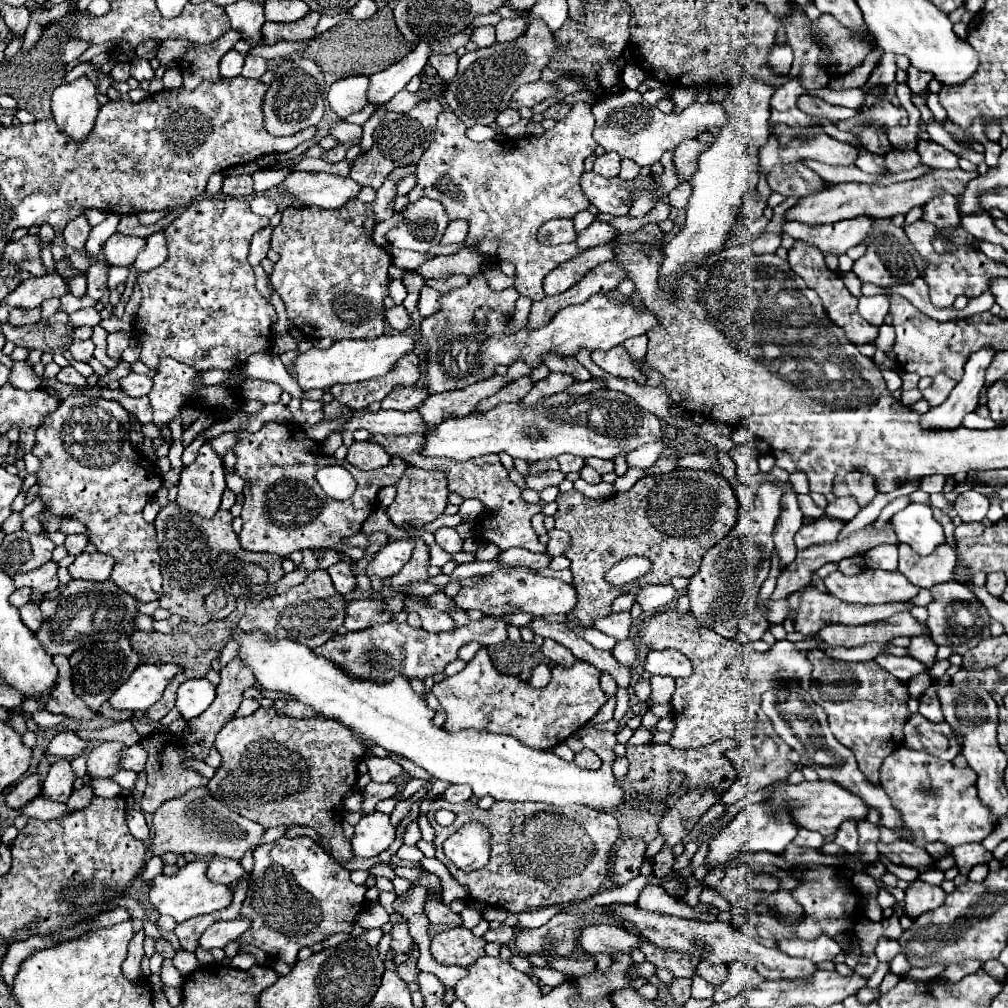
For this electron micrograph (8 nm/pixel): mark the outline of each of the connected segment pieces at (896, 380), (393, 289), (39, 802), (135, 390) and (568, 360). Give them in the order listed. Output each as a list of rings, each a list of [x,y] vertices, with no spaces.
[[[880,366],[880,370],[882,370],[882,374],[884,374],[884,380],[886,380],[886,384],[888,384],[890,392],[900,390],[900,386],[902,386],[900,376],[898,376],[894,370],[888,370],[888,368],[884,368],[884,366]]]
[[[390,280],[390,296],[394,298],[396,304],[402,304],[406,298],[406,288],[402,284],[402,280]]]
[[[42,796],[34,798],[30,804],[26,804],[20,814],[26,818],[38,818],[38,820],[54,820],[60,816],[66,816],[70,812],[70,808],[66,804],[58,804],[52,800],[44,800]]]
[[[130,372],[128,376],[120,378],[120,388],[122,388],[128,396],[132,396],[132,398],[140,398],[140,396],[146,396],[146,394],[150,392],[150,388],[152,388],[152,378]]]
[[[550,352],[550,356],[544,356],[544,364],[550,366],[552,372],[568,372],[568,374],[576,376],[578,382],[580,380],[586,382],[592,378],[592,374],[576,360],[576,356],[554,356],[554,352]]]

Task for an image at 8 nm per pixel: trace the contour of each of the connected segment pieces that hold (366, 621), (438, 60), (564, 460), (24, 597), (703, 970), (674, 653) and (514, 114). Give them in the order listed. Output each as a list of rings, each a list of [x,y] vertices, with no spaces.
[[[354,600],[348,604],[346,610],[346,620],[344,626],[348,632],[358,632],[358,630],[366,630],[374,624],[382,624],[388,622],[392,618],[392,614],[384,608],[384,602],[378,600]]]
[[[436,54],[428,60],[428,64],[432,68],[436,68],[438,76],[444,80],[444,84],[448,84],[450,80],[454,80],[456,76],[456,64],[458,64],[458,56],[456,54]]]
[[[562,454],[562,456],[558,456],[558,462],[560,462],[560,470],[564,474],[568,474],[568,472],[580,472],[582,466],[584,466],[584,458],[574,456],[574,454]]]
[[[20,588],[20,590],[14,590],[12,592],[12,596],[10,596],[10,604],[12,606],[16,606],[16,608],[20,608],[20,606],[24,606],[28,600],[30,600],[30,588]]]
[[[702,960],[696,968],[696,974],[710,984],[722,984],[726,978],[726,970],[728,970],[726,964],[710,964],[710,962]]]
[[[678,650],[648,652],[644,668],[650,674],[660,674],[660,676],[670,676],[670,678],[690,676],[690,672],[692,672],[690,660],[684,654],[680,654]]]
[[[506,108],[504,112],[498,112],[498,116],[496,116],[496,124],[498,124],[500,128],[508,128],[508,126],[516,124],[518,120],[520,120],[520,114],[518,114],[518,110],[514,110],[514,108]]]

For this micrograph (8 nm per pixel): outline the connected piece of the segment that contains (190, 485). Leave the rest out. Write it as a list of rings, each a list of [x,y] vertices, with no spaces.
[[[204,442],[194,464],[182,470],[178,482],[178,506],[196,512],[202,518],[212,518],[220,508],[222,492],[226,490],[224,468],[220,456]]]

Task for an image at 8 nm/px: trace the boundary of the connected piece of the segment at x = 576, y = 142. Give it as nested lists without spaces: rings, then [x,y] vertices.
[[[576,102],[570,114],[542,136],[526,136],[522,144],[518,140],[486,140],[478,144],[466,138],[462,120],[454,112],[444,110],[438,114],[434,142],[418,162],[418,184],[408,198],[410,202],[420,196],[434,198],[446,208],[450,220],[466,220],[468,234],[464,246],[484,256],[512,262],[516,269],[514,287],[520,296],[542,300],[546,296],[542,290],[544,276],[582,252],[578,244],[542,246],[536,234],[546,220],[574,216],[590,208],[590,200],[586,200],[580,186],[580,176],[584,160],[598,146],[592,130],[592,106]]]

